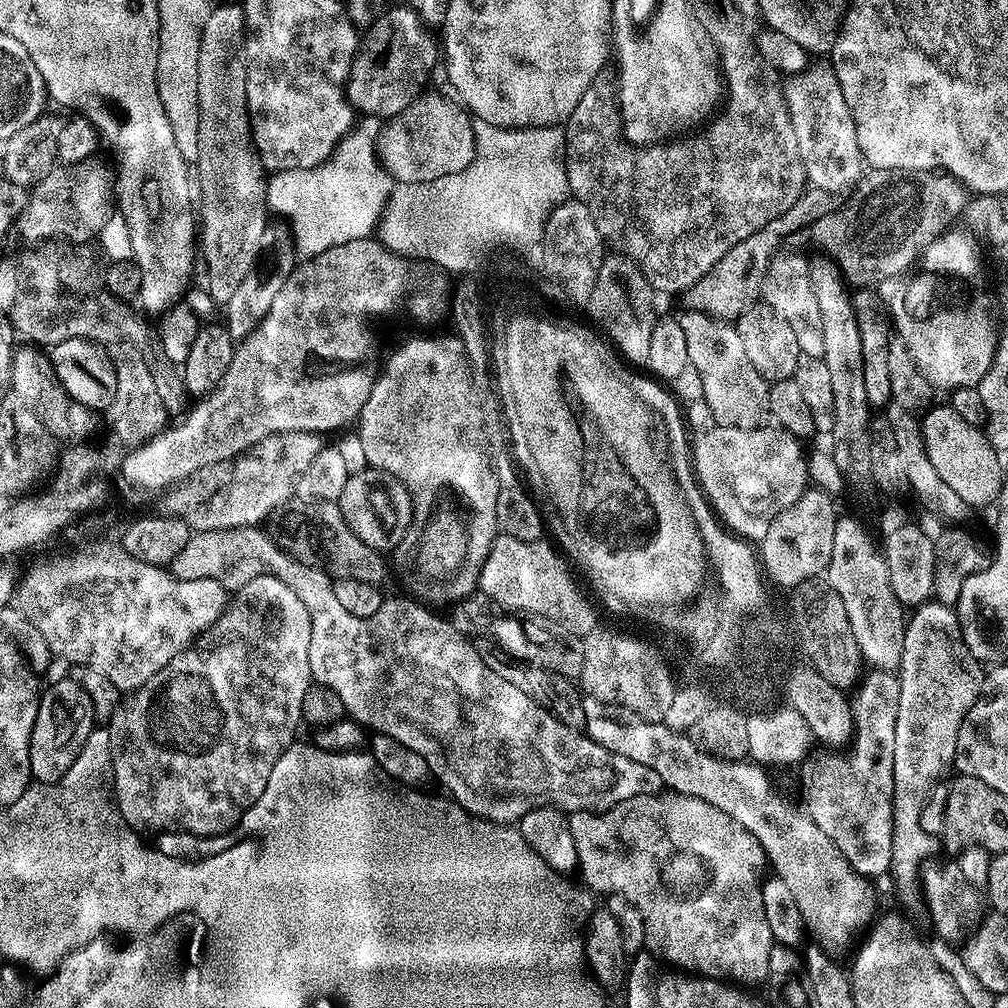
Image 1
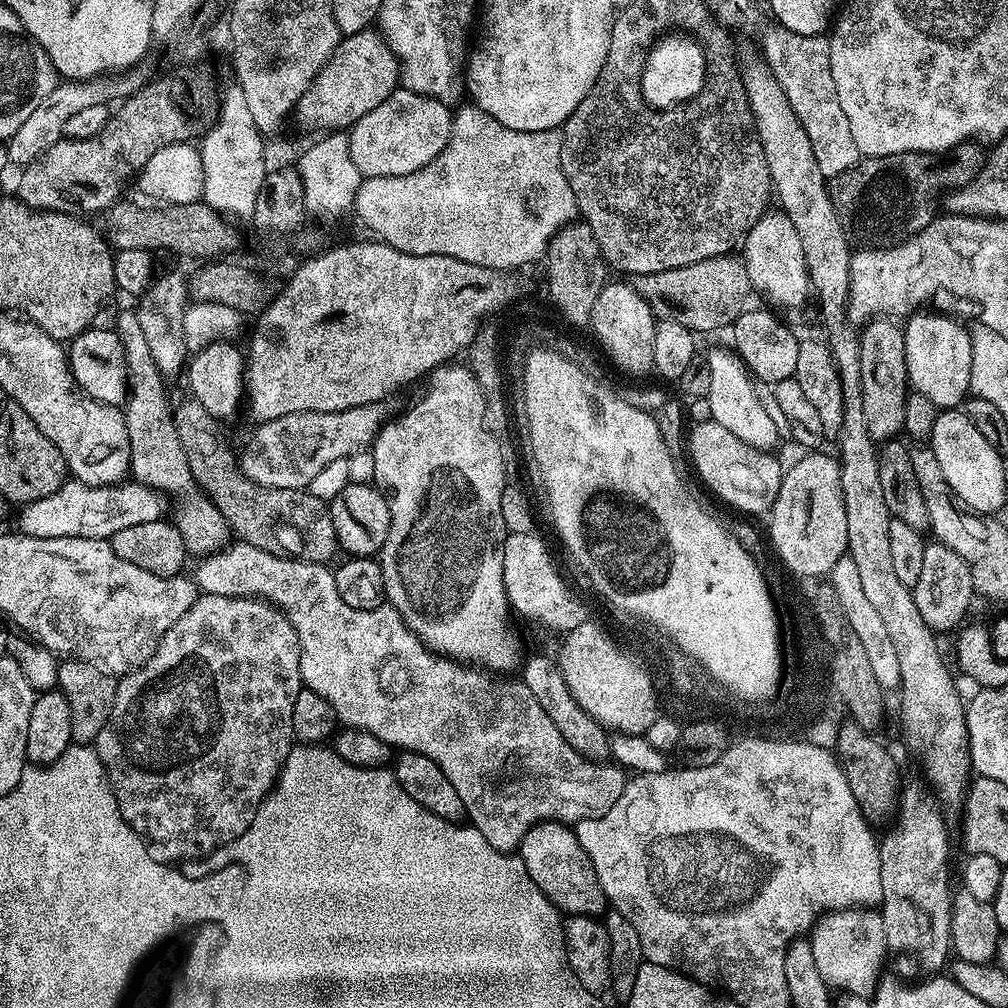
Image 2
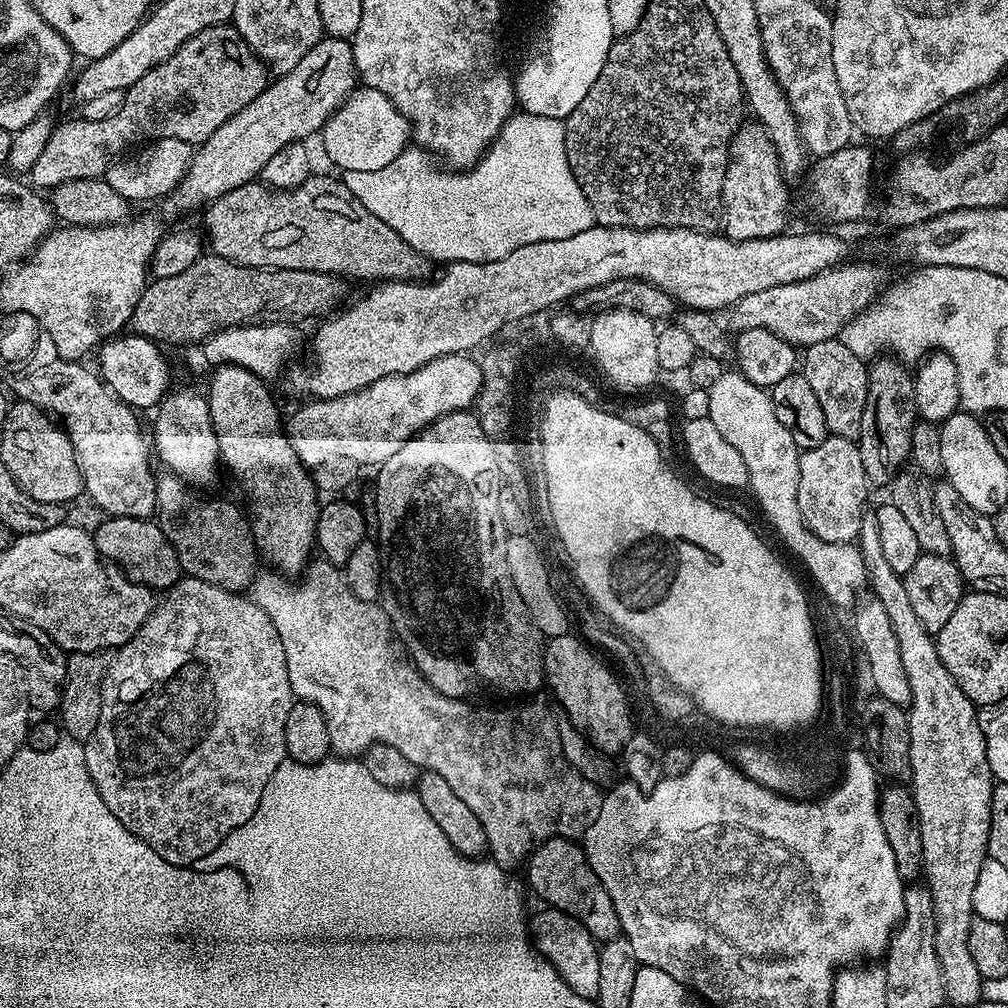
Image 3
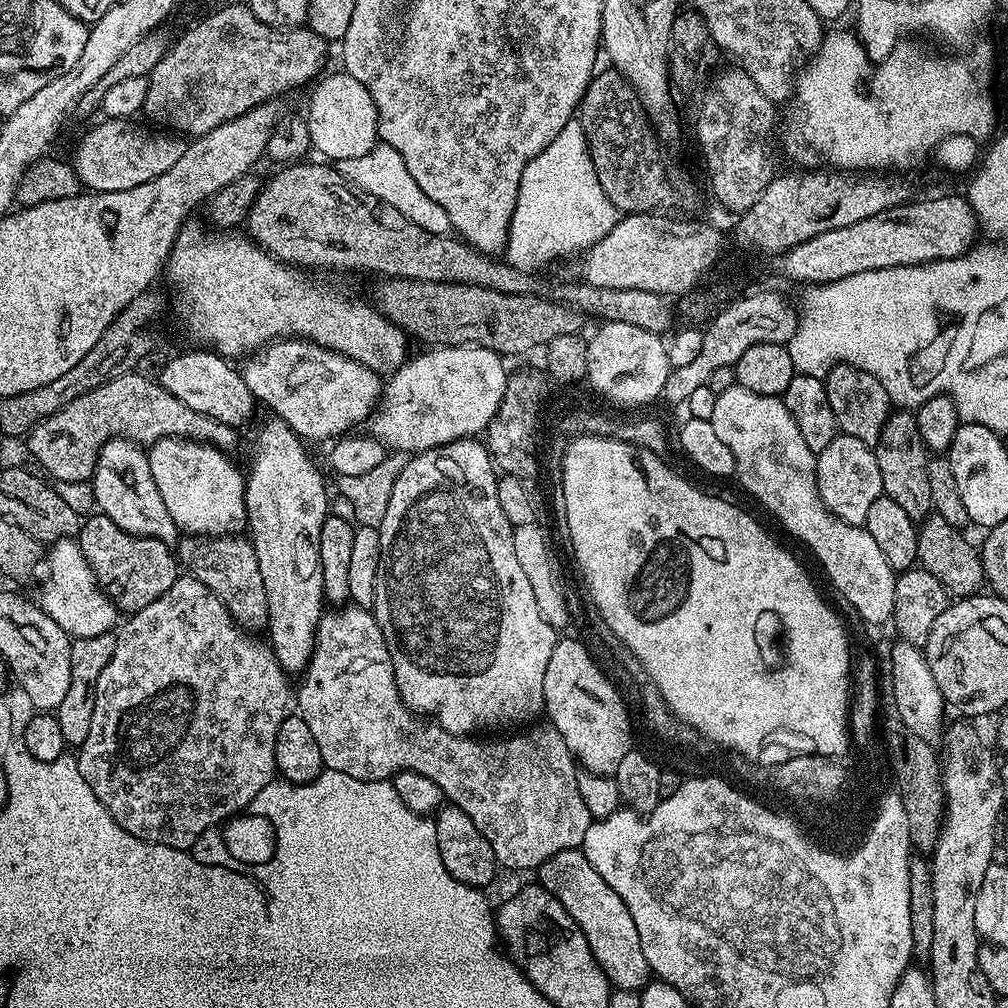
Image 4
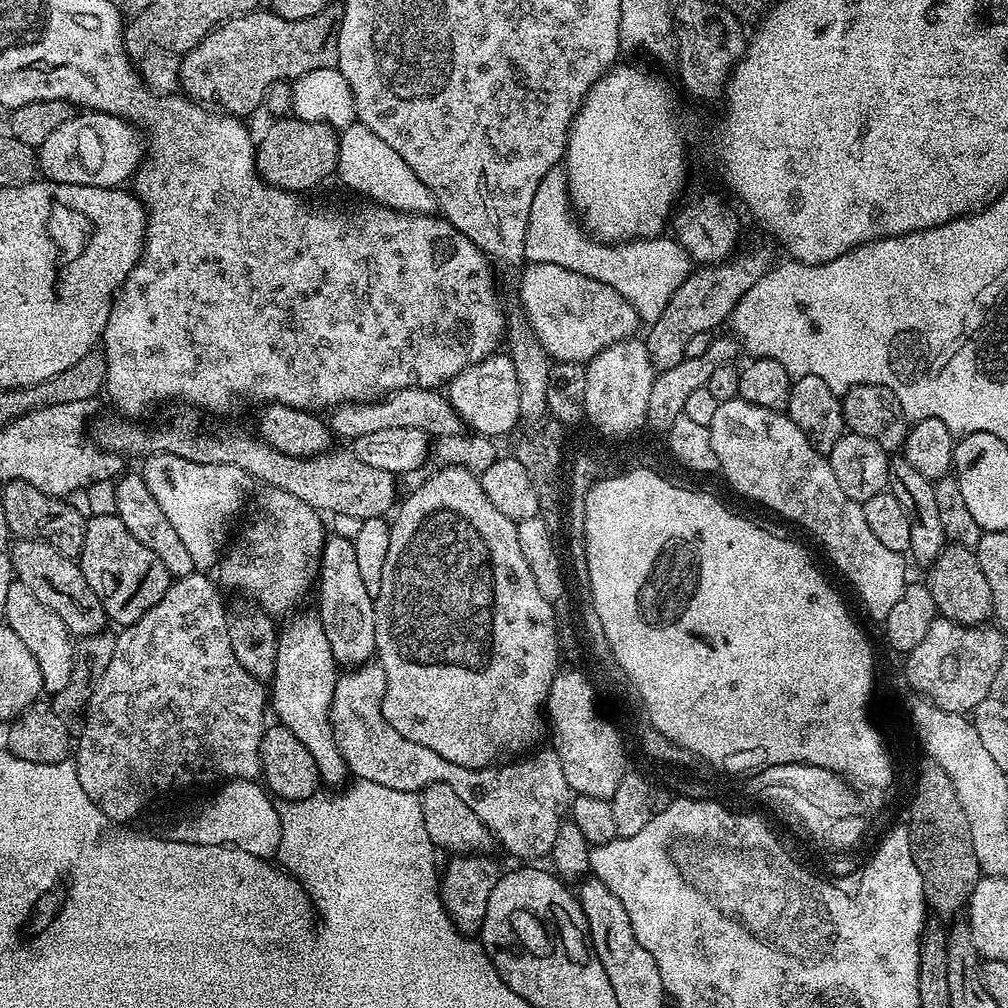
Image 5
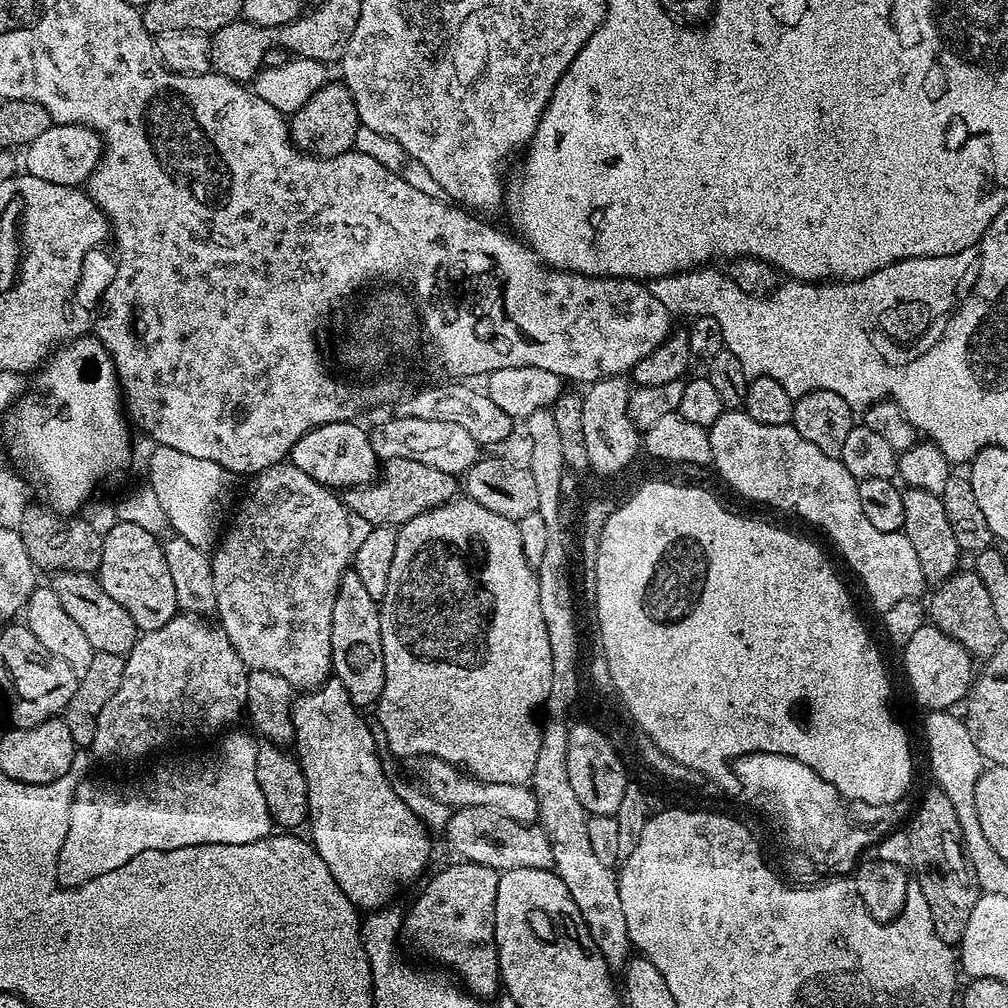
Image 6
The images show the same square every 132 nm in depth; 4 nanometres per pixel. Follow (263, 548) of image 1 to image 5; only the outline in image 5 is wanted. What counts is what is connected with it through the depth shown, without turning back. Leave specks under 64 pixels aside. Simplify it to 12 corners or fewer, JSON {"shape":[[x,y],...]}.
{"shape":[[361,664],[332,699],[356,780],[454,790],[512,856],[547,857],[570,800],[554,750],[467,768],[380,713]]}

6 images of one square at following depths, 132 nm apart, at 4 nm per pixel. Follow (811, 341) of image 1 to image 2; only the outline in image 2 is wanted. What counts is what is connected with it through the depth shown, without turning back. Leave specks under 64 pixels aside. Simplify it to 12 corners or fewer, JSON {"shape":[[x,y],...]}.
{"shape":[[765,211],[744,233],[753,289],[777,309],[810,300],[798,230]]}

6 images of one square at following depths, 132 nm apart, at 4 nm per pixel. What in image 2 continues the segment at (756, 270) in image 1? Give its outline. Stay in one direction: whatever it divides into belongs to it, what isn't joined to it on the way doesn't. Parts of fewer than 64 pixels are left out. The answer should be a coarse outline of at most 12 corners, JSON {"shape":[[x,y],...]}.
{"shape":[[736,254],[633,276],[653,316],[727,329],[754,292]]}

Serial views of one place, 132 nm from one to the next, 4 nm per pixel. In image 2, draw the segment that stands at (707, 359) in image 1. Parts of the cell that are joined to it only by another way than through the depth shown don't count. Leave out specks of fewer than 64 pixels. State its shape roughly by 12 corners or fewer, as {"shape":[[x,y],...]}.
{"shape":[[735,351],[708,356],[709,417],[765,450],[777,417]]}

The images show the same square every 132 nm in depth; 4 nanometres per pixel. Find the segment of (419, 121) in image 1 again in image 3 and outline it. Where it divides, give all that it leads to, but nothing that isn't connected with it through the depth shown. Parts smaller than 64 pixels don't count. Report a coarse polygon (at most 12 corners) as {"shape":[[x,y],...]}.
{"shape":[[353,89],[320,131],[342,172],[380,170],[407,148],[408,119]]}

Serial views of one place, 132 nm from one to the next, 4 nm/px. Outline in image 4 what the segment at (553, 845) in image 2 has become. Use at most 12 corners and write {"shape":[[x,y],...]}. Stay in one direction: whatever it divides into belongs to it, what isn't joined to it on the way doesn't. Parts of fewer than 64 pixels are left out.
{"shape":[[575,848],[538,883],[578,922],[613,989],[650,969],[626,903]]}

